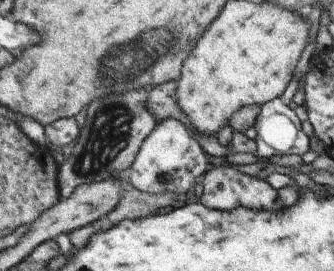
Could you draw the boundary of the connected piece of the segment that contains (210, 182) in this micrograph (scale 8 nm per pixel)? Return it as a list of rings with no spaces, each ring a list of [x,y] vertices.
[[[211,163],[209,169],[203,174],[201,180],[204,190],[202,196],[197,200],[198,203],[204,204],[206,208],[212,210],[234,210],[238,206],[252,208],[254,210],[282,210],[285,206],[282,200],[278,198],[277,190],[274,189],[266,180],[256,179],[252,175],[242,174],[231,167],[217,166]]]

